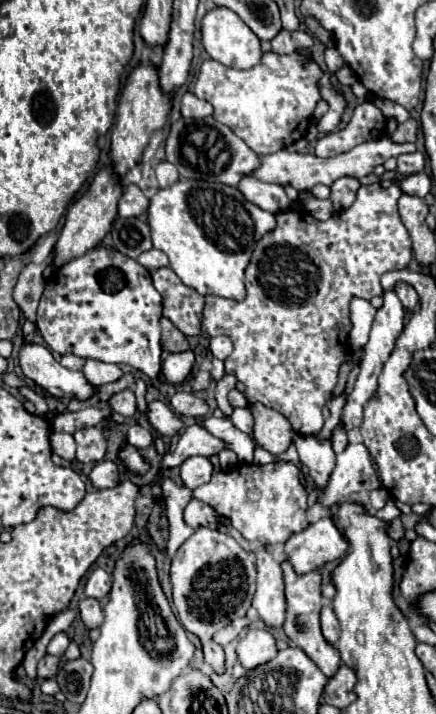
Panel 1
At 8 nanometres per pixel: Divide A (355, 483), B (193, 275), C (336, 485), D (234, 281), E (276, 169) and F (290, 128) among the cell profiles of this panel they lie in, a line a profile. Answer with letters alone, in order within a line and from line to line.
A C
B D
E
F

